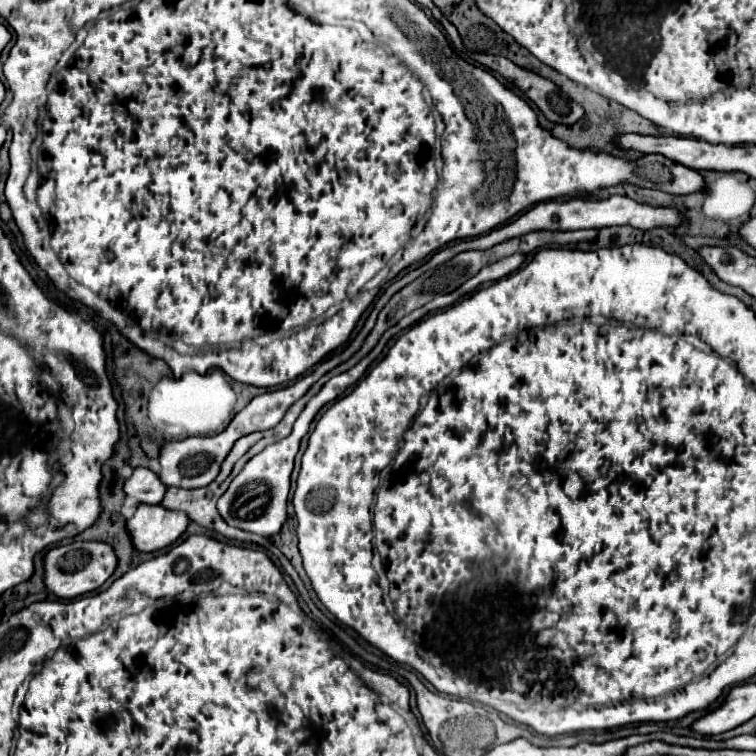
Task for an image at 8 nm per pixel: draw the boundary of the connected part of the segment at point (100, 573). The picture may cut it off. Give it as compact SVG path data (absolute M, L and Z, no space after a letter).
M73 541L67 545L59 545L53 547L45 553L43 557L43 583L45 587L61 597L61 599L73 599L79 597L83 593L95 591L99 589L115 571L117 565L117 557L113 553L111 547L107 547L107 543L99 543L99 541Z

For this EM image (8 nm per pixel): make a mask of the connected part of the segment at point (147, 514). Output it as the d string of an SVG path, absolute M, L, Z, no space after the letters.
M139 505L135 515L127 519L127 533L137 551L159 551L175 543L187 529L185 513L169 511L159 505Z

